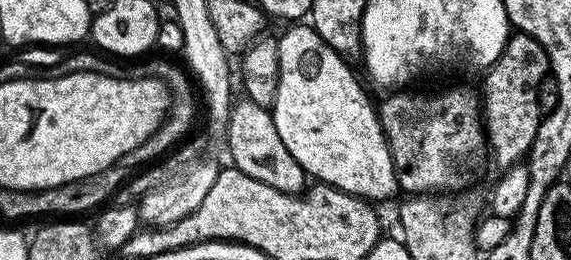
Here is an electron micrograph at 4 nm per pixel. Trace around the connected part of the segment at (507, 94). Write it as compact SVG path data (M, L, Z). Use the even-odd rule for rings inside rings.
M517 31L510 36L497 62L484 74L483 124L492 160L494 157L501 167L518 164L533 145L543 116L537 102L537 88L549 72L545 48L531 35Z

